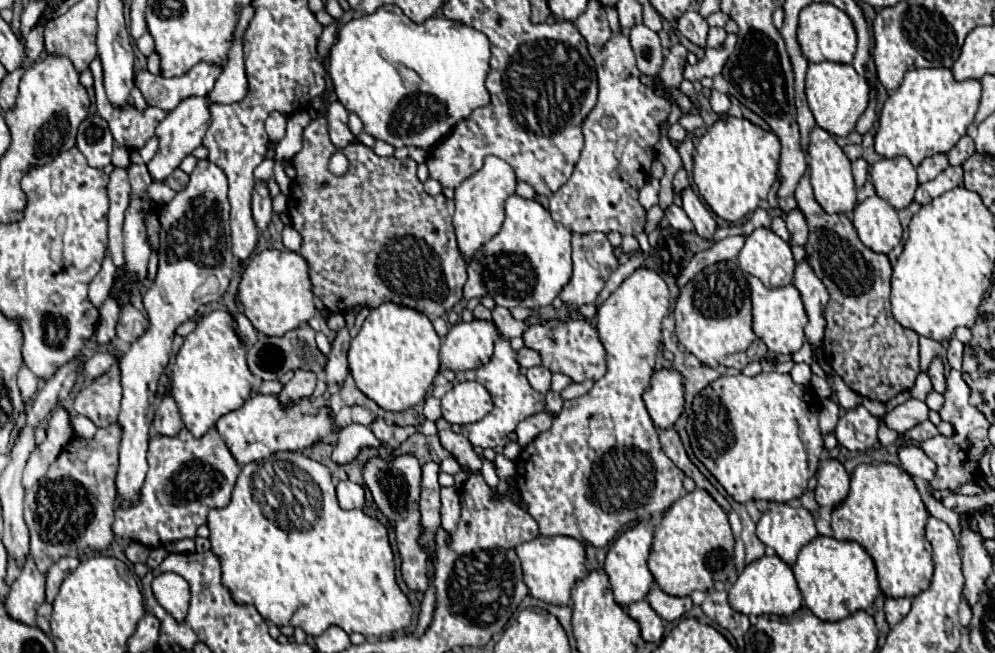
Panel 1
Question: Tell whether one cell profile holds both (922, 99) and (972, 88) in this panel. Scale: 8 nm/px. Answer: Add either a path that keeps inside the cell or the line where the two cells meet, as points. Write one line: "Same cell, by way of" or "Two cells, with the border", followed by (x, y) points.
Same cell, by way of (933, 104)

